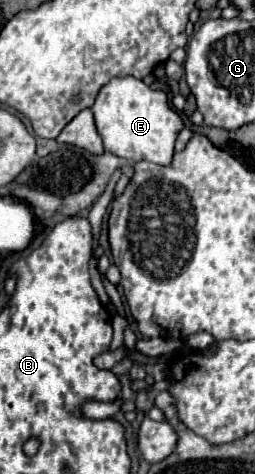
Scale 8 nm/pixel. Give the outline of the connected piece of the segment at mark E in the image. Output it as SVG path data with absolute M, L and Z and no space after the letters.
M126 76L112 78L96 96L92 106L98 134L102 136L104 150L118 154L126 160L148 160L156 164L170 164L174 154L176 132L184 126L176 110L170 108L168 98L160 90L150 90L142 80Z

